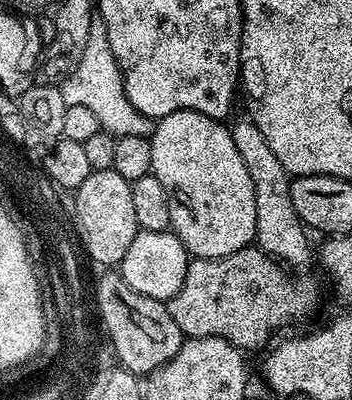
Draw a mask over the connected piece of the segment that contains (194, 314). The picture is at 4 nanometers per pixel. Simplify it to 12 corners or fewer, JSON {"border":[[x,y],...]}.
{"border":[[259,247],[189,260],[166,303],[185,338],[241,351],[312,309]]}

